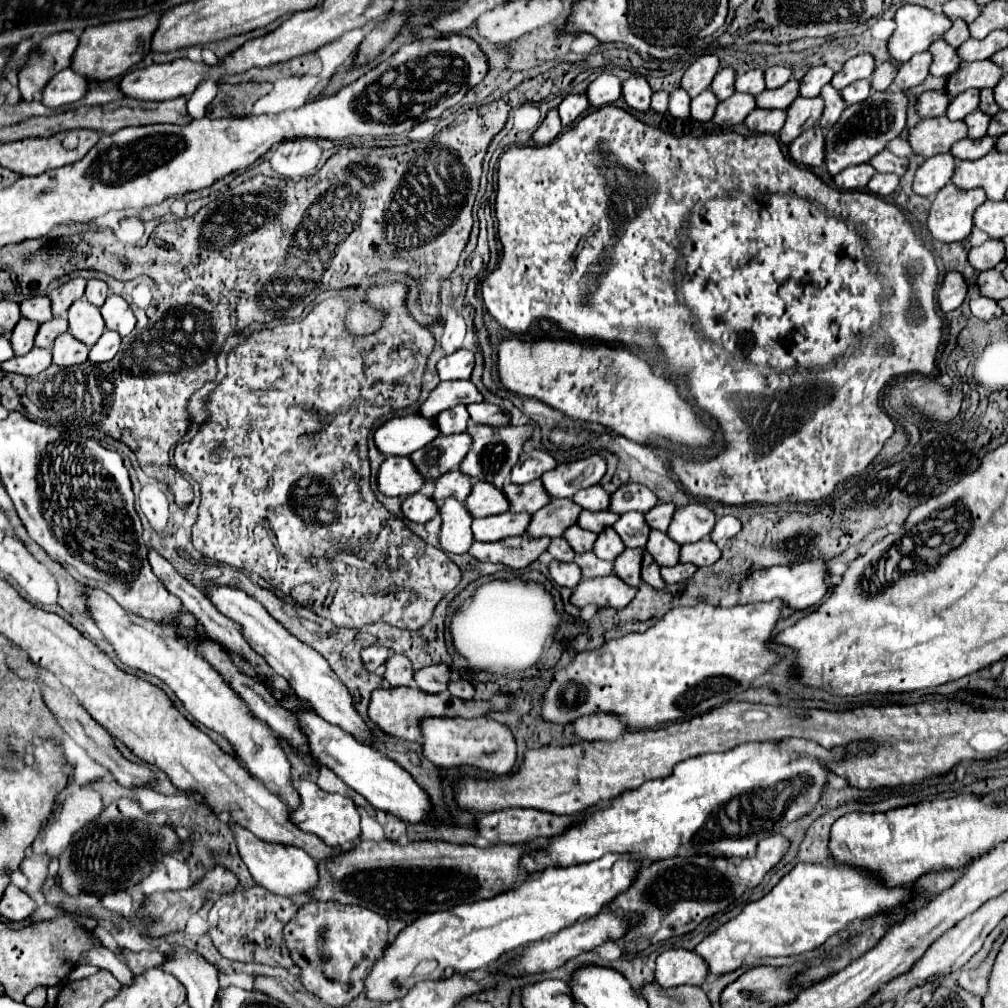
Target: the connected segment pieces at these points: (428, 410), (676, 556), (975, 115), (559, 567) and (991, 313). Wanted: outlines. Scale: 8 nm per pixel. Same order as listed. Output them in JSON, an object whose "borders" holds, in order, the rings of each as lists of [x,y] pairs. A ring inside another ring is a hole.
{"borders":[[[[454,380],[452,384],[440,382],[428,400],[420,406],[420,414],[426,418],[436,418],[442,410],[454,408],[456,404],[472,404],[472,402],[482,402],[484,396],[480,390],[474,386],[472,380]]],[[[652,530],[646,550],[660,566],[674,566],[680,562],[680,544],[676,544],[666,532]]],[[[980,110],[970,112],[964,118],[964,122],[968,124],[968,138],[982,138],[986,134],[986,130],[988,130],[990,120],[992,120],[992,116],[988,116],[986,112],[980,112]]],[[[552,560],[552,564],[550,564],[550,578],[552,578],[552,582],[558,584],[558,586],[576,588],[576,584],[582,580],[582,576],[580,576],[580,566],[574,564],[574,562],[564,564],[564,562]]],[[[978,296],[976,300],[970,300],[970,310],[972,310],[972,316],[980,320],[992,320],[1004,314],[1000,304],[996,300],[988,300],[988,296]]]]}

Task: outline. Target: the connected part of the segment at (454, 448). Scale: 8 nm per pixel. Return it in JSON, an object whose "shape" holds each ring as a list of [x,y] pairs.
{"shape":[[[460,432],[456,436],[438,436],[426,448],[420,448],[410,456],[418,472],[426,478],[438,478],[460,466],[472,446],[472,436]]]}

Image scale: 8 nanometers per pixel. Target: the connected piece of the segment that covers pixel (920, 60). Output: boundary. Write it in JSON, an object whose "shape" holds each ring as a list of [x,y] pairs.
{"shape":[[[922,52],[922,54],[916,54],[912,56],[912,60],[904,62],[898,70],[898,76],[894,80],[894,84],[900,88],[900,90],[908,90],[912,86],[918,86],[920,82],[924,82],[924,78],[930,74],[928,68],[932,64],[932,54],[930,52]]]}

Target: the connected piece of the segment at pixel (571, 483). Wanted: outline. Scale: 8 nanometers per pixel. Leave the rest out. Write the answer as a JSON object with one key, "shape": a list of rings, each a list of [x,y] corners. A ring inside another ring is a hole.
{"shape":[[[590,454],[590,456],[580,458],[580,460],[572,460],[572,462],[558,464],[554,470],[544,472],[542,484],[544,484],[546,492],[548,492],[552,498],[572,498],[578,490],[588,488],[588,486],[592,486],[592,484],[598,484],[604,474],[606,474],[606,460],[604,460],[600,454]]]}

